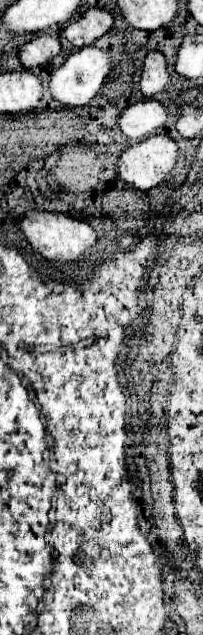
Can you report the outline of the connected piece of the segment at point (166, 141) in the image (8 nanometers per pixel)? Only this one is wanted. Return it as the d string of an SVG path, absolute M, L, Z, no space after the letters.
M168 134L150 136L118 156L116 174L130 188L150 190L170 174L176 158L178 146Z

